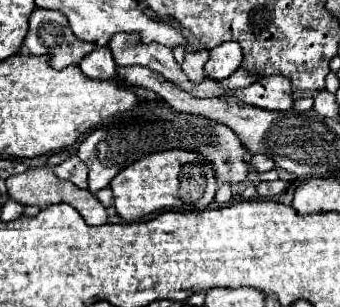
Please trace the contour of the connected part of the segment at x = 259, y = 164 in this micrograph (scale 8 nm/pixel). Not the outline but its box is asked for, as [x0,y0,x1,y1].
[250,155,274,173]

